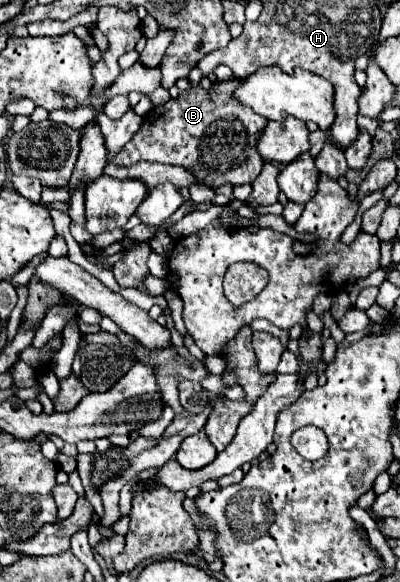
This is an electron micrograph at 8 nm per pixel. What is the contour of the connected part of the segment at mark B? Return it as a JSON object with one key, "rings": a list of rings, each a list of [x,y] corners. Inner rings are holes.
{"rings":[[[234,78],[218,84],[216,92],[202,88],[180,92],[178,98],[154,108],[122,152],[114,156],[108,154],[108,162],[130,166],[138,160],[148,160],[184,166],[200,184],[208,188],[218,188],[224,184],[252,184],[264,164],[262,156],[256,152],[256,138],[266,126],[266,118],[232,100],[232,92],[238,84],[240,80]]]}

